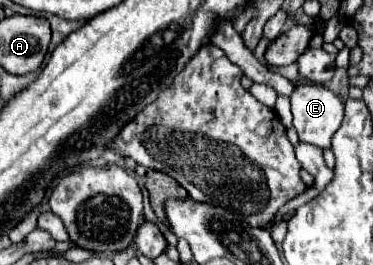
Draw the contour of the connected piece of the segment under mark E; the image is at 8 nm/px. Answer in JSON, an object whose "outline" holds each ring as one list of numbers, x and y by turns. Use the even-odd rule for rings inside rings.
{"outline":[[314,83,294,85,290,103,300,141,328,149,332,133,342,125,344,103,328,87]]}

